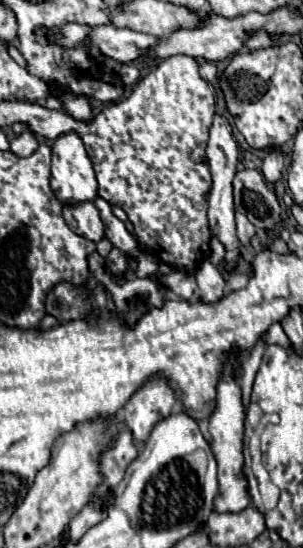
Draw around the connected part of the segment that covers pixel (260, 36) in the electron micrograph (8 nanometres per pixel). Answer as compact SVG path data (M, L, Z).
M261 31L261 33L257 33L257 35L251 35L251 37L247 39L247 47L249 47L249 49L271 47L271 45L273 45L277 39L279 39L279 37L269 37L269 35L265 35L265 33Z

